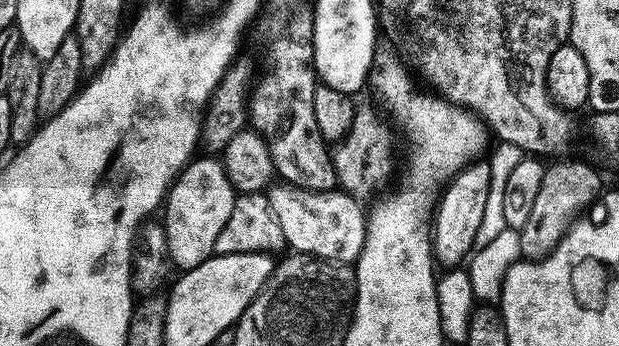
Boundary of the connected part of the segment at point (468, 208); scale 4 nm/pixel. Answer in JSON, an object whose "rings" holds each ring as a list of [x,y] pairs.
{"rings":[[[486,161],[480,162],[468,162],[449,183],[445,184],[436,203],[436,214],[432,219],[432,250],[435,260],[439,264],[447,263],[445,266],[450,269],[457,268],[462,263],[461,259],[465,260],[475,250],[480,239],[480,221],[484,221],[484,208],[488,205],[490,192],[490,164]]]}

